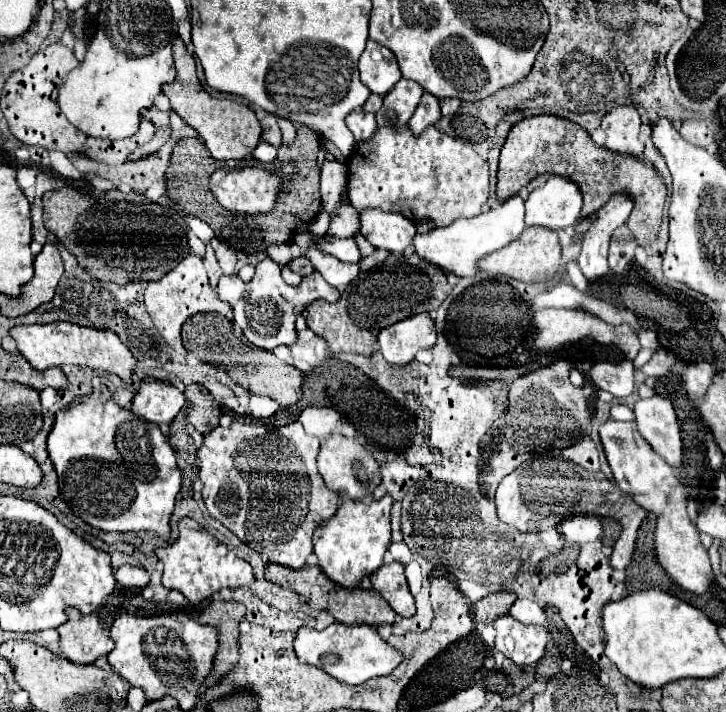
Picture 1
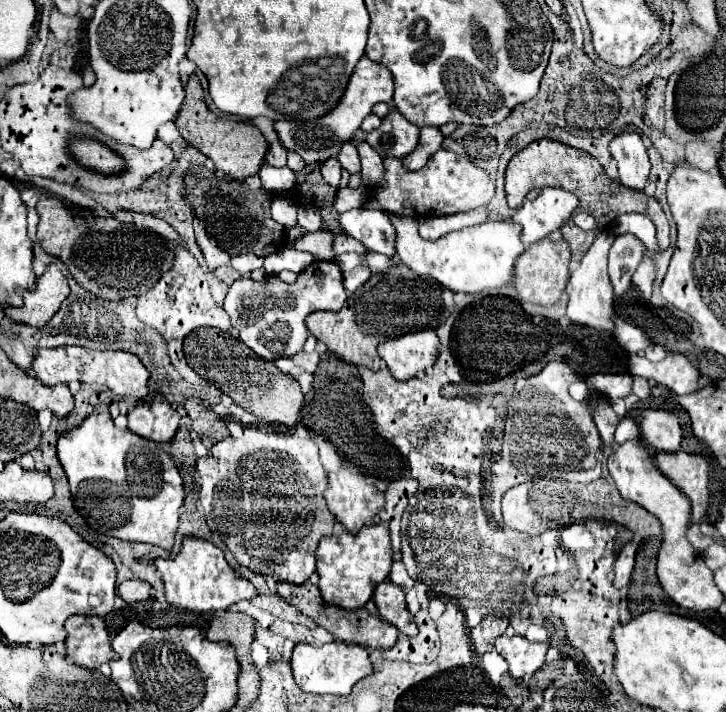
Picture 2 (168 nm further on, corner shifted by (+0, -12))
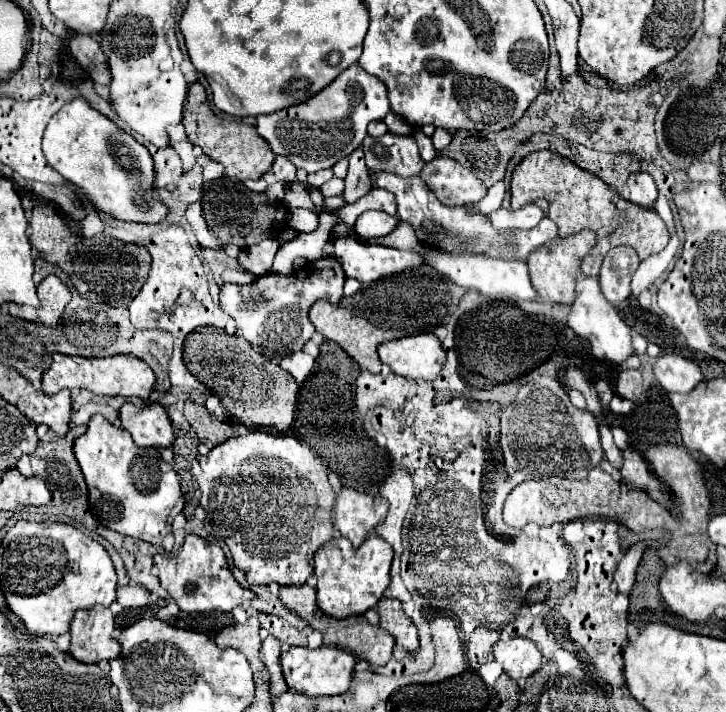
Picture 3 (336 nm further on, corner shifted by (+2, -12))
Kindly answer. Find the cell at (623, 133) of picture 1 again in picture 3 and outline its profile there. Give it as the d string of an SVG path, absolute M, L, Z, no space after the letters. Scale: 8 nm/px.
M637 172L635 176L629 176L629 200L641 208L653 208L657 200L657 186L653 176L647 172Z

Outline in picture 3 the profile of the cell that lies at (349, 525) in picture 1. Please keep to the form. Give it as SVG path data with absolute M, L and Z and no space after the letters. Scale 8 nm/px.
M369 536L361 548L353 548L345 538L333 538L329 544L323 544L315 554L315 576L317 576L317 604L321 612L331 618L357 616L373 608L385 594L391 576L393 550L379 536Z

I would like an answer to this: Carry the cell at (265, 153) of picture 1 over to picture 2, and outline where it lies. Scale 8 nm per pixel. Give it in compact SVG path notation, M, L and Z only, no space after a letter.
M267 162L259 170L259 178L261 178L261 186L269 192L285 192L295 184L293 170L289 170L287 166L275 168L275 166L269 166Z

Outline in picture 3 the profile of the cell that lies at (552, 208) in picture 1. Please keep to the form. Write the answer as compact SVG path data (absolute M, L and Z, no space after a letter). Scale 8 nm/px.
M529 204L521 210L499 208L499 210L491 212L489 218L491 218L493 228L499 232L503 232L503 230L529 230L543 220L543 212L539 206Z

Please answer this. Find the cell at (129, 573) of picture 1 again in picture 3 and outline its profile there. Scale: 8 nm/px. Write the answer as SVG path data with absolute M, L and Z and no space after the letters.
M137 584L117 588L117 602L125 608L143 608L149 604L149 590Z

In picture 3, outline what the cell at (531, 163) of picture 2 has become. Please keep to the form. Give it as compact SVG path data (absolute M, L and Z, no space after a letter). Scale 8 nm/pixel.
M533 152L533 154L529 154L517 168L515 168L515 172L513 172L513 180L511 180L511 208L513 210L519 210L519 208L523 208L525 204L531 204L531 202L535 202L537 198L545 198L547 202L549 202L549 208L551 208L551 212L549 212L548 217L557 224L557 228L559 228L559 236L561 238L565 238L565 236L573 236L573 234L577 234L577 232L581 232L581 230L595 230L597 232L597 248L593 248L593 252L583 260L583 264L581 264L581 270L583 270L583 274L585 276L597 276L599 274L599 266L601 266L601 262L603 262L603 256L607 254L607 248L609 246L617 246L617 244L629 244L629 246L633 246L635 250L637 250L637 254L639 254L639 260L645 260L645 258L649 258L651 254L657 254L657 252L661 252L665 246L667 246L667 242L669 242L669 232L667 232L667 226L665 226L665 222L661 220L661 216L655 212L655 210L645 210L645 208L637 208L635 204L631 204L631 202L627 202L625 198L621 198L617 192L613 192L613 188L609 188L603 180L599 180L599 178L593 178L589 172L585 172L585 170L581 170L581 168L577 168L571 160L565 160L565 158L561 158L561 156L557 156L557 154L551 154L551 152Z

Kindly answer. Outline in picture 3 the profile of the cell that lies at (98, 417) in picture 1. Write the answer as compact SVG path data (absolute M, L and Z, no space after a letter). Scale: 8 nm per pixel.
M99 414L91 418L87 432L75 440L73 450L89 486L95 518L125 536L171 550L171 522L183 510L185 498L177 472L161 458L159 450L139 448L127 430L113 426Z

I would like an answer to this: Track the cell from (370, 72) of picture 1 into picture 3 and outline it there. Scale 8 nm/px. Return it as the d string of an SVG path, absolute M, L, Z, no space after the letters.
M353 64L341 72L337 80L317 92L317 96L273 114L257 116L257 132L269 142L275 154L289 158L297 168L317 172L333 168L341 158L359 148L367 136L367 124L383 120L389 110L387 92L381 80L375 80L375 76L369 76L361 66Z

